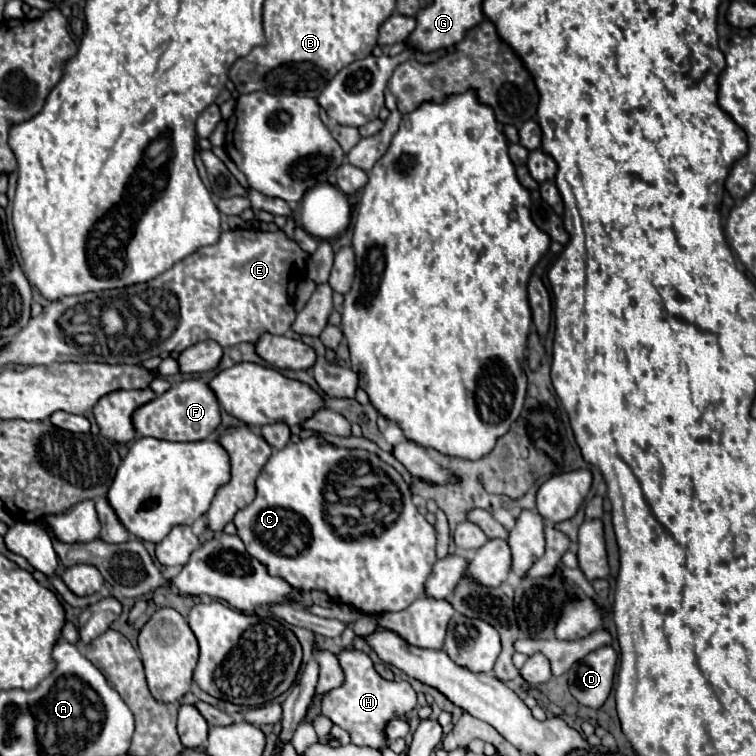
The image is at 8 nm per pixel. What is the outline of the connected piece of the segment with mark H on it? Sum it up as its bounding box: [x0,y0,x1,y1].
[320,649,416,749]

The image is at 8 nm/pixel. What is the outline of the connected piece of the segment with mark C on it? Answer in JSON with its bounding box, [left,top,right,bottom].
[234,437,436,615]

